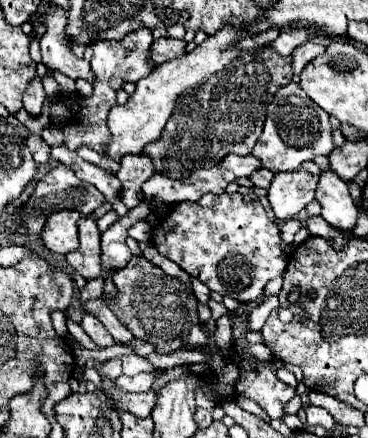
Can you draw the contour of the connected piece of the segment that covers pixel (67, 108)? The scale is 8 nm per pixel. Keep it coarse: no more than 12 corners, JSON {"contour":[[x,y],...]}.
{"contour":[[152,30],[98,40],[94,94],[60,90],[50,124],[66,148],[106,156],[116,92],[156,68]]}

